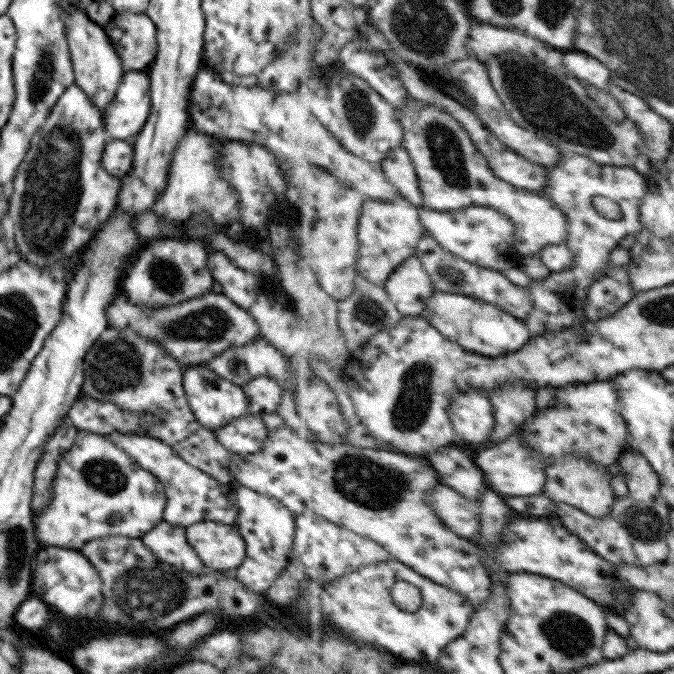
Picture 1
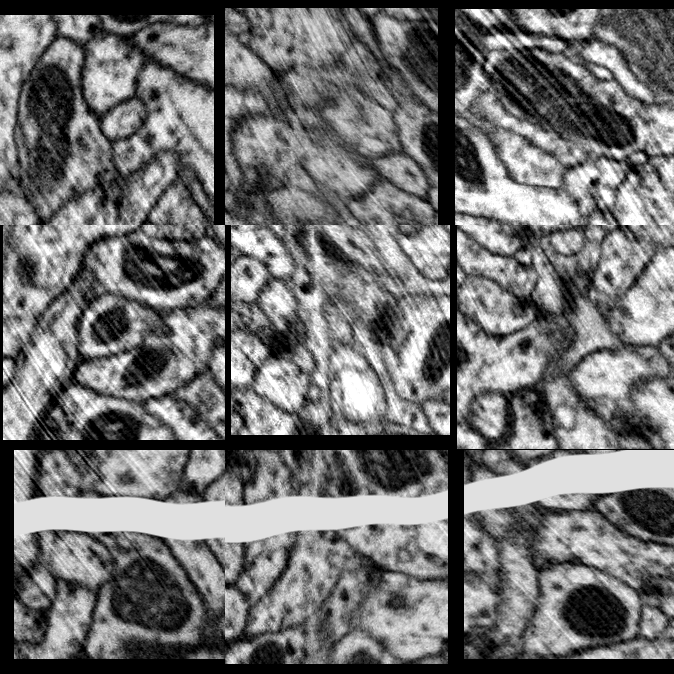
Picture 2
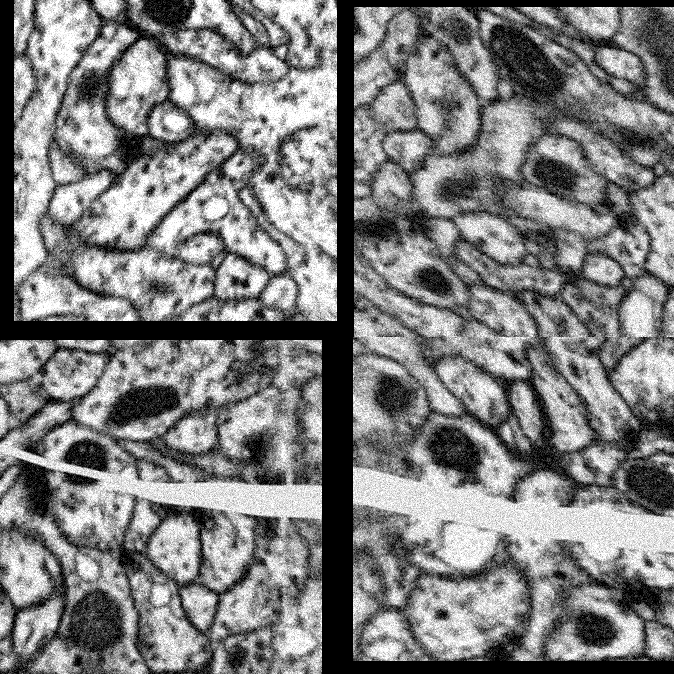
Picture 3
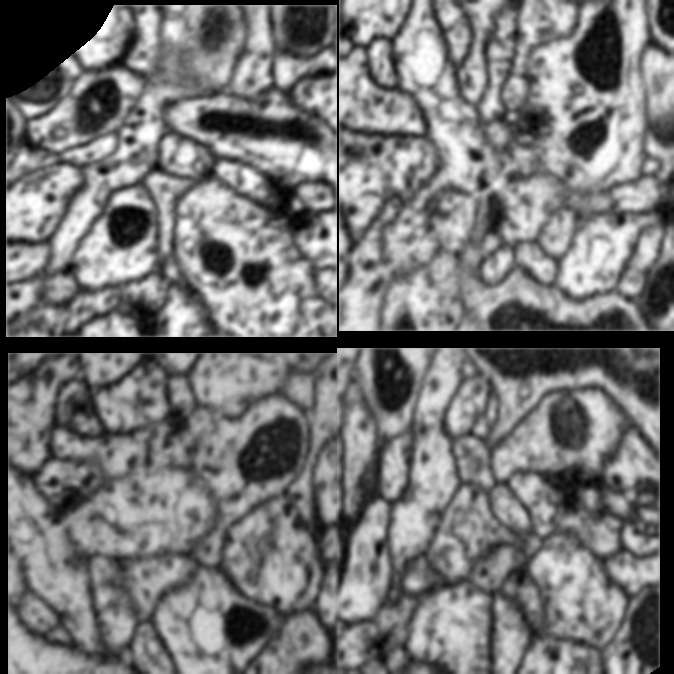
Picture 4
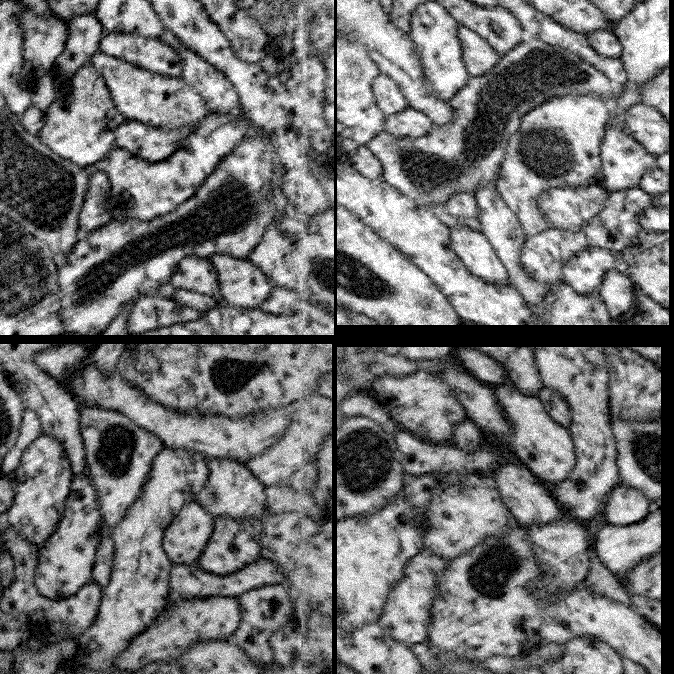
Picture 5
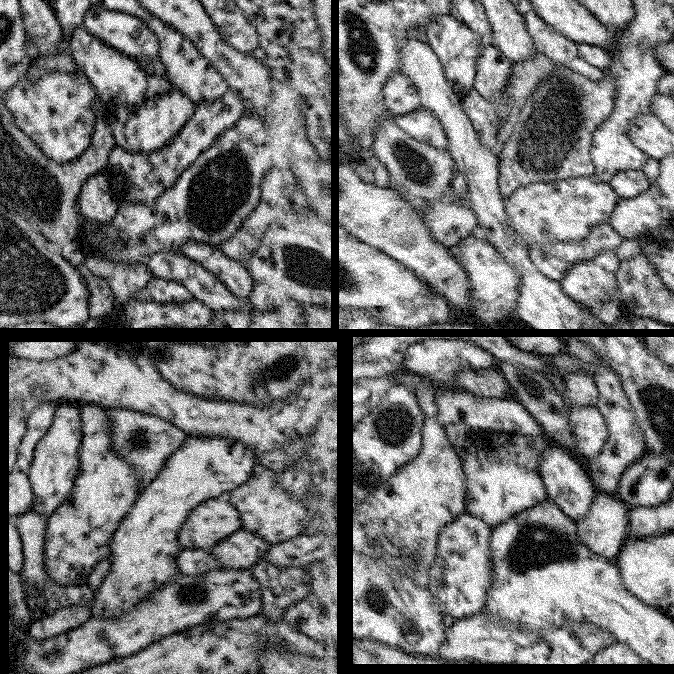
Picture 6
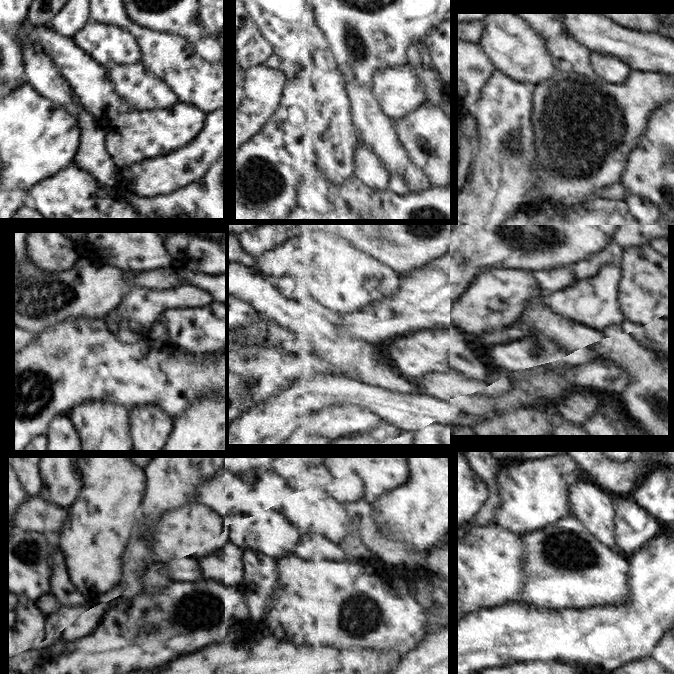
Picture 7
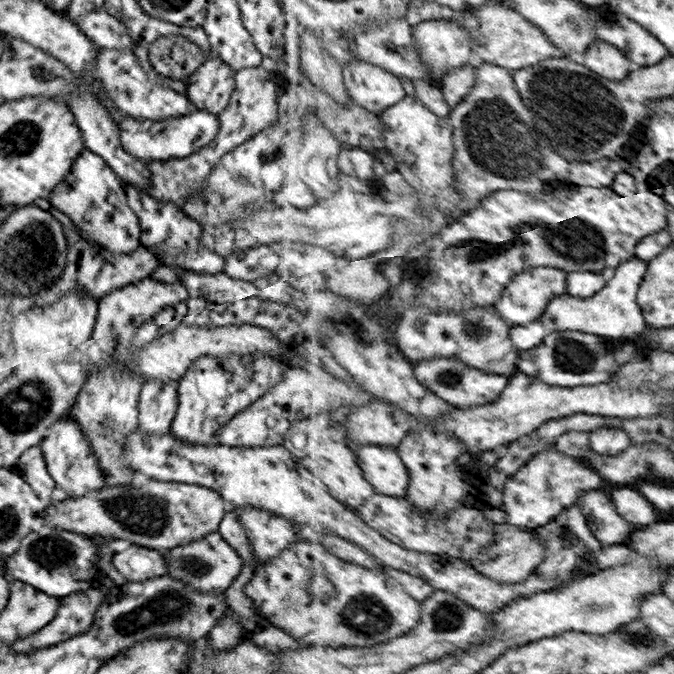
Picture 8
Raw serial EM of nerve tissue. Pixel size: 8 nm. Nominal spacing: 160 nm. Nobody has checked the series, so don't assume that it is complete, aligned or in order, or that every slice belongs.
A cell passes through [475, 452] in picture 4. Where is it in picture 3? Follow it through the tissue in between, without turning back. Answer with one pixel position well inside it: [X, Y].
[510, 279]

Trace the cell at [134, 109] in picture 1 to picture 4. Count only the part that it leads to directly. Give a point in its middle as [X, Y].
[379, 4]

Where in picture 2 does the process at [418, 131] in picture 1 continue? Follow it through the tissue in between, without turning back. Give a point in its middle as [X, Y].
[479, 186]

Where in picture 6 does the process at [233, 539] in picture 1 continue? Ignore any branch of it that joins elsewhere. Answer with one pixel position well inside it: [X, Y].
[212, 522]

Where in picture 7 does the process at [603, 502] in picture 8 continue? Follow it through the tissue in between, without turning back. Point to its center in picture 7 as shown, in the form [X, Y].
[595, 508]

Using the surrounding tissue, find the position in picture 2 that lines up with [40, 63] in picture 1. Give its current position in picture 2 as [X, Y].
[23, 24]

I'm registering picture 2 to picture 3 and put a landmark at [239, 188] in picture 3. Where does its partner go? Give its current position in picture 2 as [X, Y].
[203, 190]

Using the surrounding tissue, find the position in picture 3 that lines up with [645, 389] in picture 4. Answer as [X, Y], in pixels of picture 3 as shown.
[580, 94]

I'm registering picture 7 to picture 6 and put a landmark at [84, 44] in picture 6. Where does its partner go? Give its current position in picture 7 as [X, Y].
[81, 65]

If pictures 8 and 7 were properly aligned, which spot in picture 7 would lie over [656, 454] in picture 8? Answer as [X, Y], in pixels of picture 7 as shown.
[673, 464]

